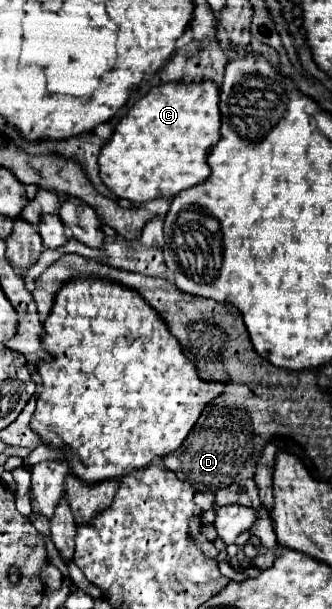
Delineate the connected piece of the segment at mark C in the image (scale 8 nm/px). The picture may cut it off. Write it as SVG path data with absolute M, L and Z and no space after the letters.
M213 81L157 85L131 107L131 111L115 127L111 139L103 145L99 155L101 179L117 197L129 199L135 205L141 205L159 197L171 199L179 191L189 189L211 175L207 155L209 155L209 149L217 145L221 137L219 129L221 129L219 87Z

